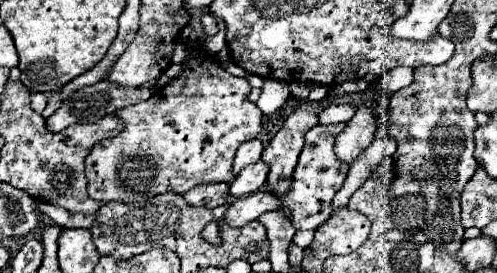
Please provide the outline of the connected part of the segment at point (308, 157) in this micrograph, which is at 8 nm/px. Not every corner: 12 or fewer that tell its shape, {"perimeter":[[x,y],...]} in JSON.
{"perimeter":[[345,124],[315,126],[295,168],[291,208],[297,230],[315,230],[349,166],[333,144]]}

